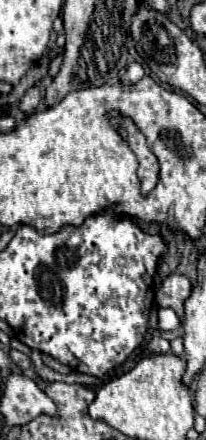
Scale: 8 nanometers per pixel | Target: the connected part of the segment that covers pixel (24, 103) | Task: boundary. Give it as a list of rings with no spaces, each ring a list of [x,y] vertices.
[[[31,87],[31,89],[25,93],[25,97],[21,99],[19,109],[21,109],[23,113],[31,115],[31,113],[35,113],[35,109],[37,109],[39,101],[41,101],[41,93],[39,93],[39,89],[37,89],[37,87]]]

